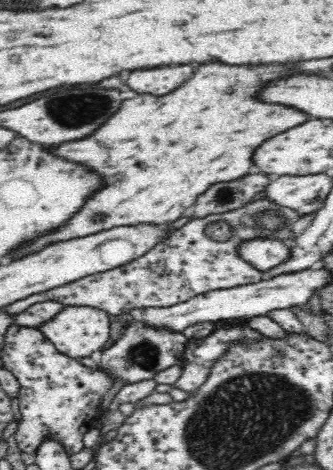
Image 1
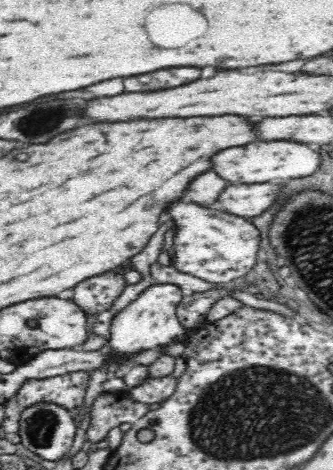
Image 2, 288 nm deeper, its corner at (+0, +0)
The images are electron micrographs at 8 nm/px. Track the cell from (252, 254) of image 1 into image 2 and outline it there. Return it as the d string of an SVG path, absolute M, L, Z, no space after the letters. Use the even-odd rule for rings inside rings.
M184 200L172 204L168 214L176 222L172 264L180 274L190 274L220 286L232 284L254 270L260 250L260 232L248 218L220 212L216 208L200 208L196 204L186 204Z

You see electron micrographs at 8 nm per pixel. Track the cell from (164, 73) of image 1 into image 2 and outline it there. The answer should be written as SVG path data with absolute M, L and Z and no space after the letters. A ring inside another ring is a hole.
M170 68L144 76L132 76L122 80L126 92L154 92L164 88L176 88L200 78L200 68Z

